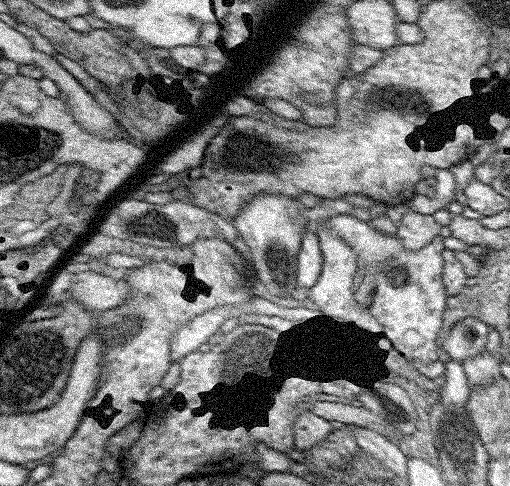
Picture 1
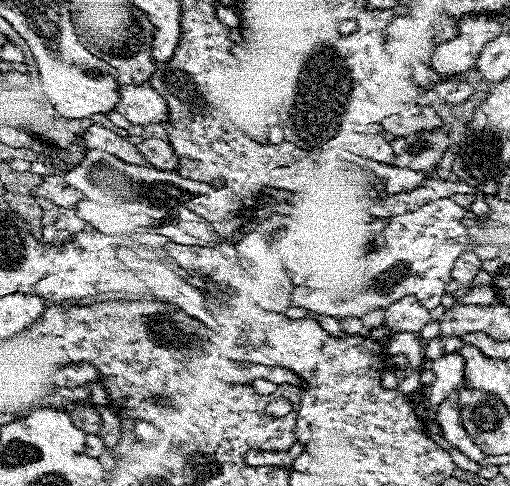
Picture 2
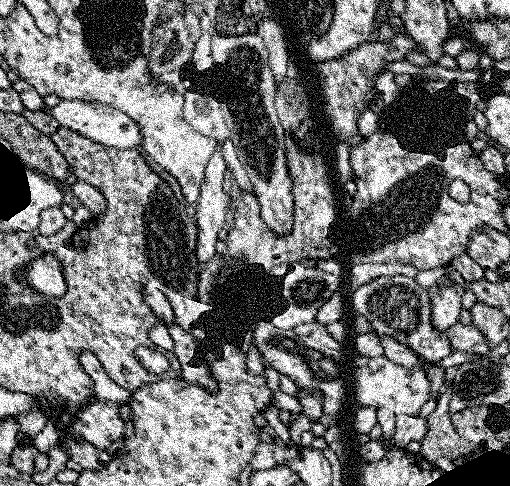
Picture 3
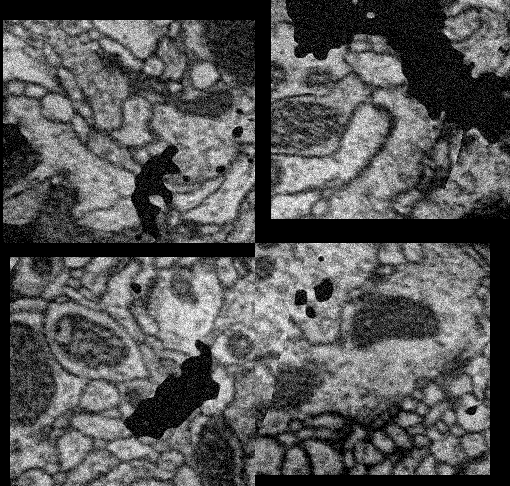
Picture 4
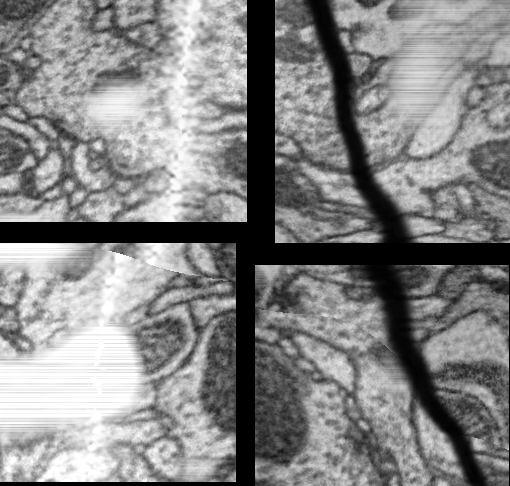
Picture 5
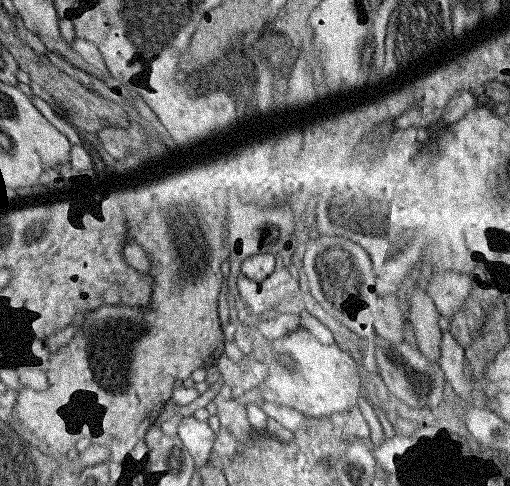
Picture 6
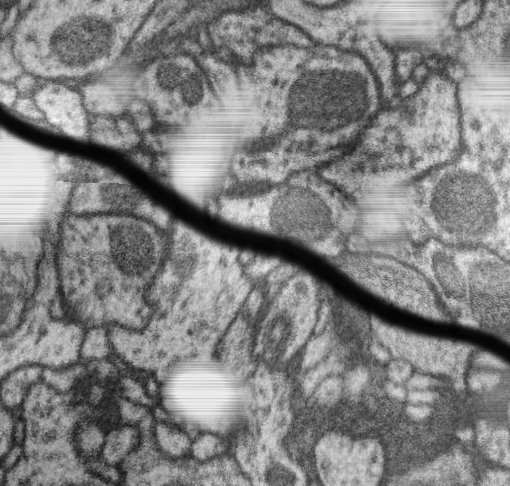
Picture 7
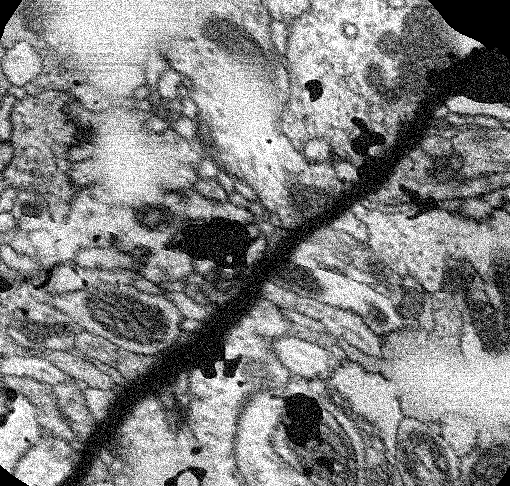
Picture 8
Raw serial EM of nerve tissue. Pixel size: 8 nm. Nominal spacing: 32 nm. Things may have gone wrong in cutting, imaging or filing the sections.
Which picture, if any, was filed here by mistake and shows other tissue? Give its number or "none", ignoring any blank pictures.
7

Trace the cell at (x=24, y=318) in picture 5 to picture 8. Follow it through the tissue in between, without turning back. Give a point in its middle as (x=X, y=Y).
(x=125, y=223)

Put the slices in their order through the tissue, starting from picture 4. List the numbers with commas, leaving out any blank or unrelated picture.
4, 6, 8, 1, 5, 2, 3

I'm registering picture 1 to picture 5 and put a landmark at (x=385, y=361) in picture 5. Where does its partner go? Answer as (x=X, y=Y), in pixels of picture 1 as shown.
(x=136, y=330)

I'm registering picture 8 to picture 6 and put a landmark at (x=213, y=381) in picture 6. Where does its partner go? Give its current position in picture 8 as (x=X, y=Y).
(x=177, y=120)

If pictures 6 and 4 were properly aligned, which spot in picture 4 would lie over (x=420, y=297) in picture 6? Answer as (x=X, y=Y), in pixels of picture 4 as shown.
(x=82, y=424)

